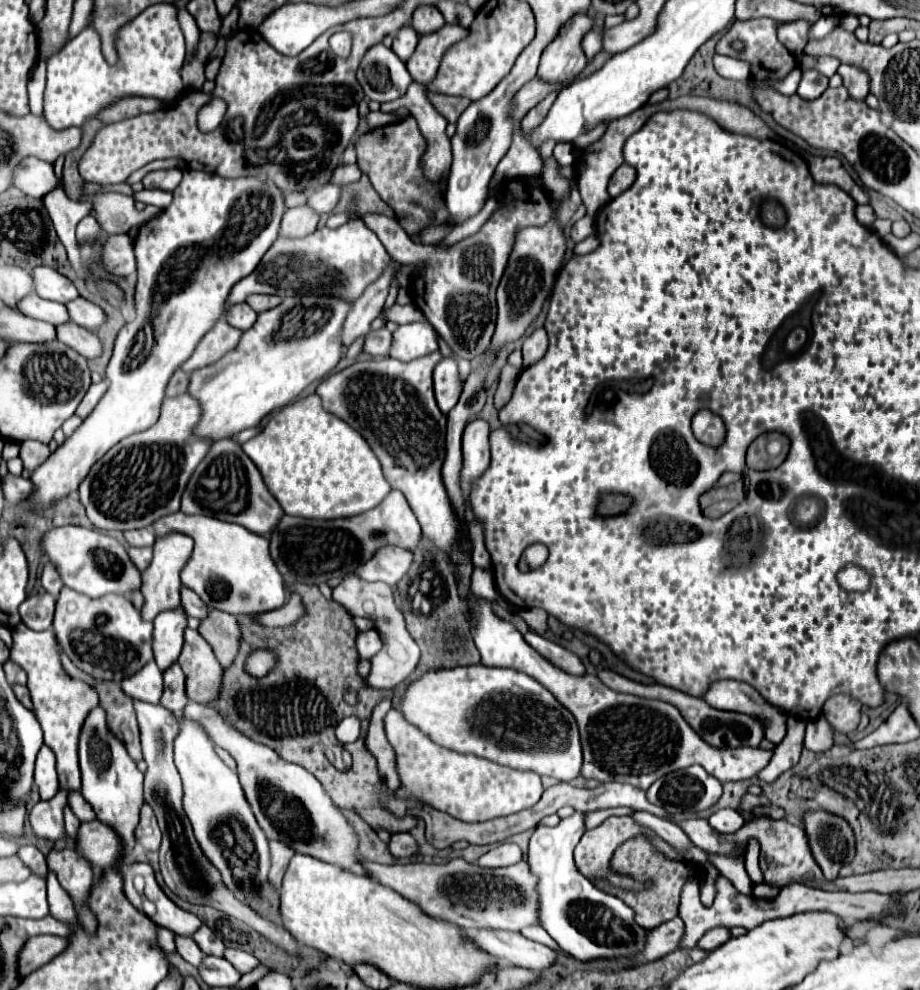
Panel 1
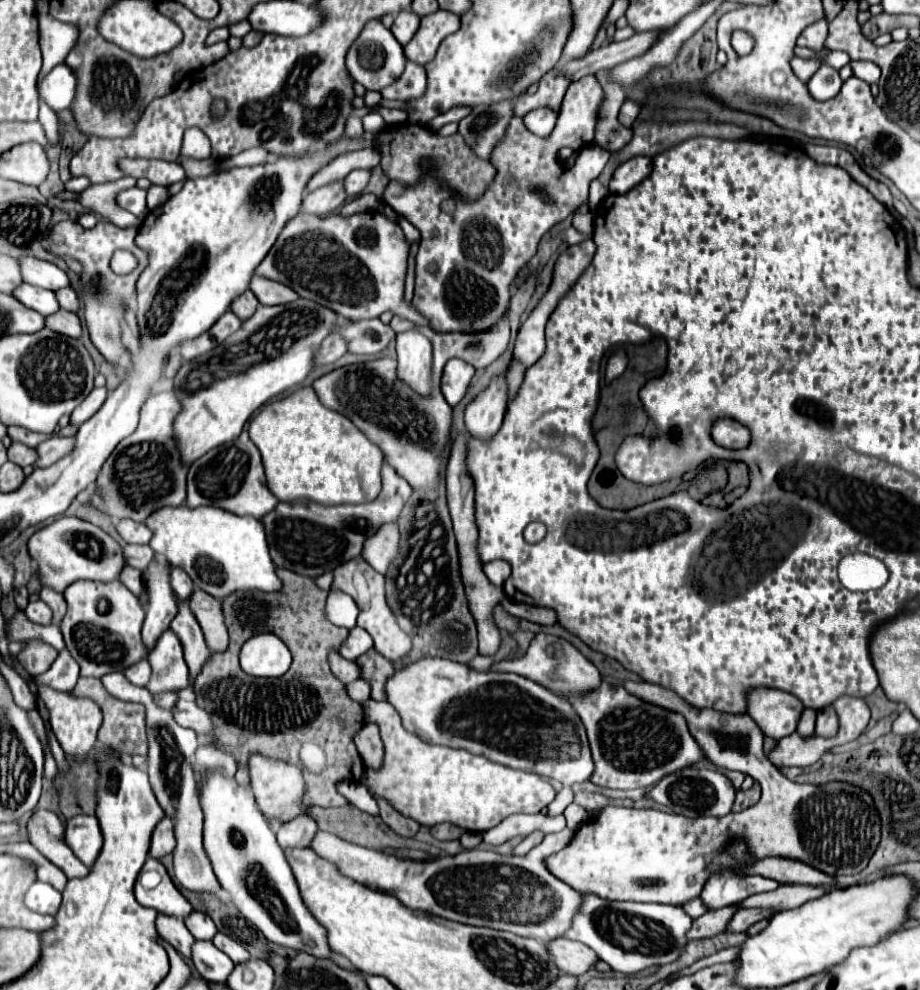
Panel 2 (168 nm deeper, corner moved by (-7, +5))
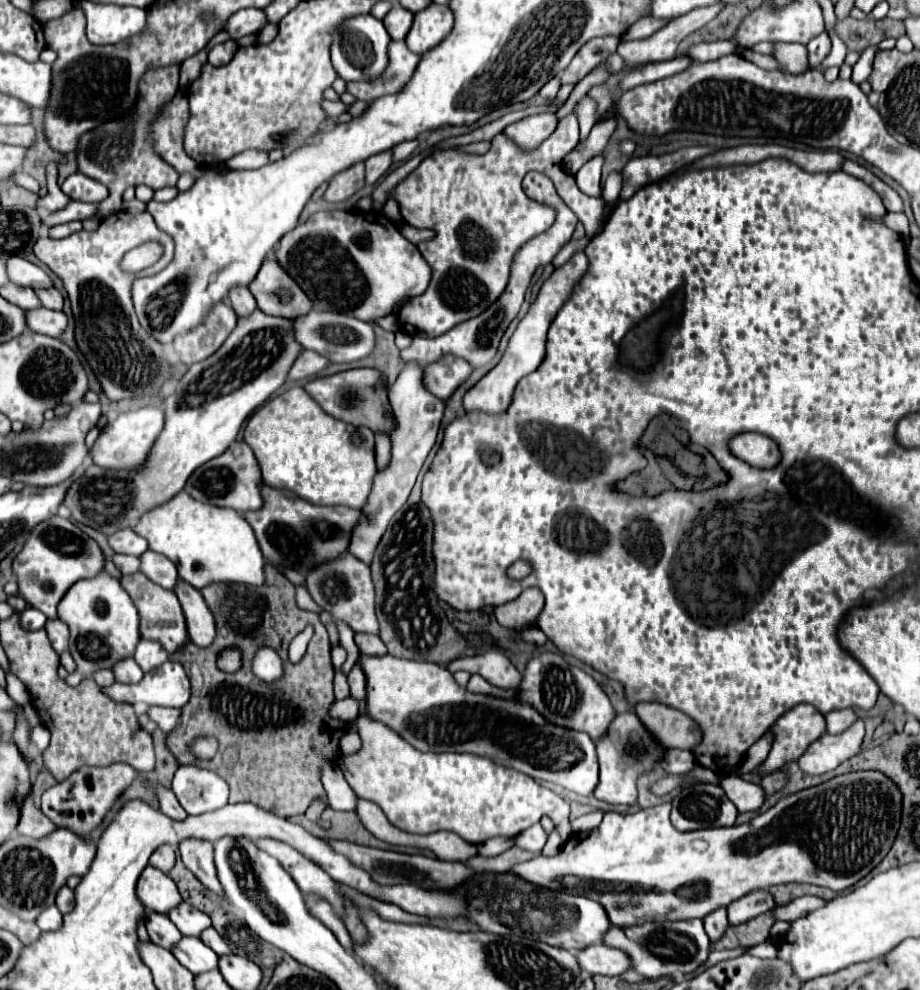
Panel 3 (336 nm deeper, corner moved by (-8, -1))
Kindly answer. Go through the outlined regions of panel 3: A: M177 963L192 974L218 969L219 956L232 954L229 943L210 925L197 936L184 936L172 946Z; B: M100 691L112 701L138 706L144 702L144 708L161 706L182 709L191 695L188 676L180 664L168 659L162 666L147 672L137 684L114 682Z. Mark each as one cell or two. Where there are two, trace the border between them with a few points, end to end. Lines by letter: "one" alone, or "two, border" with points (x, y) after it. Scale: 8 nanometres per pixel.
A: two, border (198, 937), (208, 946), (218, 956)
B: one

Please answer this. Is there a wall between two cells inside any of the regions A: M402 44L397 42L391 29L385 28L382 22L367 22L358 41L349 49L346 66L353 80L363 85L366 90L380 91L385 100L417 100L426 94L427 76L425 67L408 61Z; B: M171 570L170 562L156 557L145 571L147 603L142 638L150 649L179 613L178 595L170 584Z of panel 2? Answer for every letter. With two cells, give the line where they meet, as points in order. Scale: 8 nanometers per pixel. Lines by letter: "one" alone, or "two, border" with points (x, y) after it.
A: two, border (407, 60), (401, 76), (385, 88), (379, 90)
B: one

